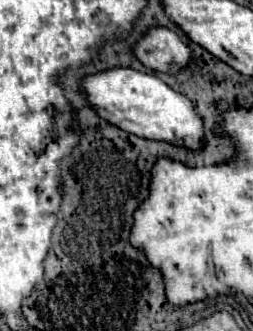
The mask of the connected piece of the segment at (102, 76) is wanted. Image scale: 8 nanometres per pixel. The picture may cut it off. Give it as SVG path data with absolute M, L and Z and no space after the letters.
M113 67L81 79L81 91L87 95L89 105L97 115L123 131L141 135L145 139L169 141L173 145L185 145L189 149L201 147L203 121L195 113L195 107L185 95L173 91L159 77L135 71L131 67Z

